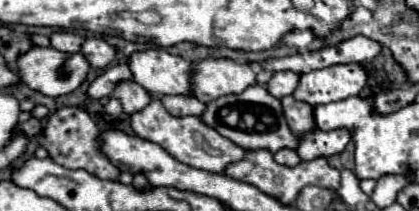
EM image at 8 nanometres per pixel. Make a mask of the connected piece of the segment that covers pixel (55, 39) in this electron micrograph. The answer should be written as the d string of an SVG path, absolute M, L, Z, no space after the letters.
M54 32L50 36L50 46L66 54L80 52L80 44L82 44L82 38L74 32Z

